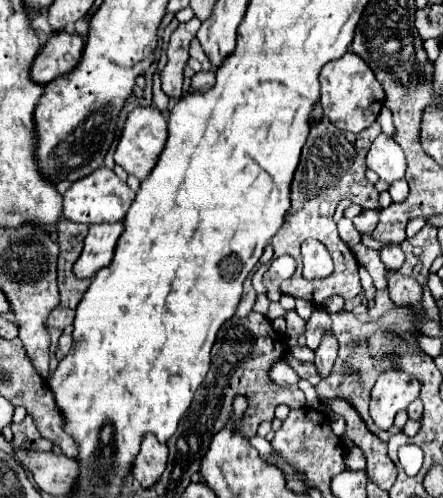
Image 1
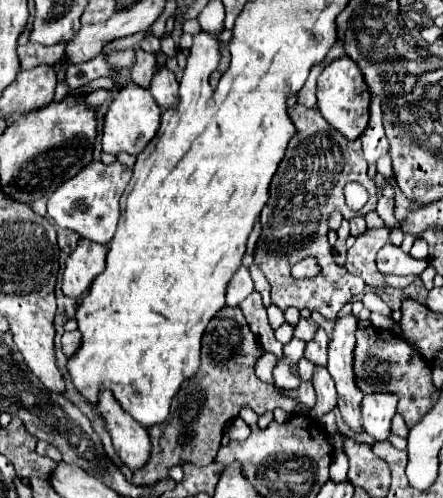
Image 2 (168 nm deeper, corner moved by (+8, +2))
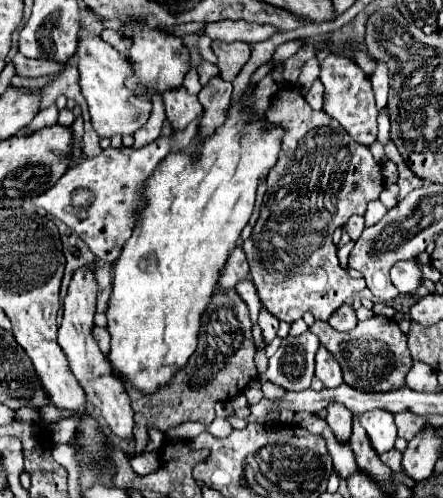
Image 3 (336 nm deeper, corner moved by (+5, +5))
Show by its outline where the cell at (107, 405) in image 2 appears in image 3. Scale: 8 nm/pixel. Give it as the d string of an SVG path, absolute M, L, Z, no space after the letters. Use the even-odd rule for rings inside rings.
M95 265L79 267L73 273L73 279L69 283L69 289L67 289L67 295L65 295L65 301L63 301L65 313L63 313L63 323L59 327L59 345L61 345L63 353L67 355L67 361L69 361L69 367L73 371L73 375L77 377L79 385L87 393L87 405L101 411L109 429L119 439L133 439L135 411L131 407L131 399L129 399L123 383L119 383L119 379L111 375L111 367L109 367L107 357L99 351L95 339L91 337L93 315L95 315L95 295L97 295Z

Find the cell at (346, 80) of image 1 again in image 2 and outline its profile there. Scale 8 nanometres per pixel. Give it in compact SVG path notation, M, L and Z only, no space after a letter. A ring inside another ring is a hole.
M344 56L344 58L334 60L332 64L328 64L322 70L322 74L318 78L318 110L330 122L330 126L340 130L348 140L360 138L360 134L366 130L368 106L370 106L370 90L364 82L364 76L362 76L360 68L356 66L356 62L352 62L348 56Z

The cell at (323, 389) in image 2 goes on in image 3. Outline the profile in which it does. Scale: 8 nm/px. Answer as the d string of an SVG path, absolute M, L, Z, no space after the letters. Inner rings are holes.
M331 403L331 407L327 407L327 413L327 423L335 431L337 439L347 441L351 437L351 411L347 411L343 403Z

